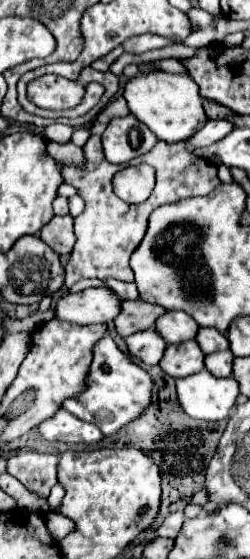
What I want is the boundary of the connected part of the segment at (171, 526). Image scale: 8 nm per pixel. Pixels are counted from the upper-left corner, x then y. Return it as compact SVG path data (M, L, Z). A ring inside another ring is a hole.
M174 511L174 513L170 513L170 515L162 521L162 525L158 527L158 535L162 535L162 537L172 537L172 539L174 539L174 537L178 535L182 523L184 523L182 511Z

